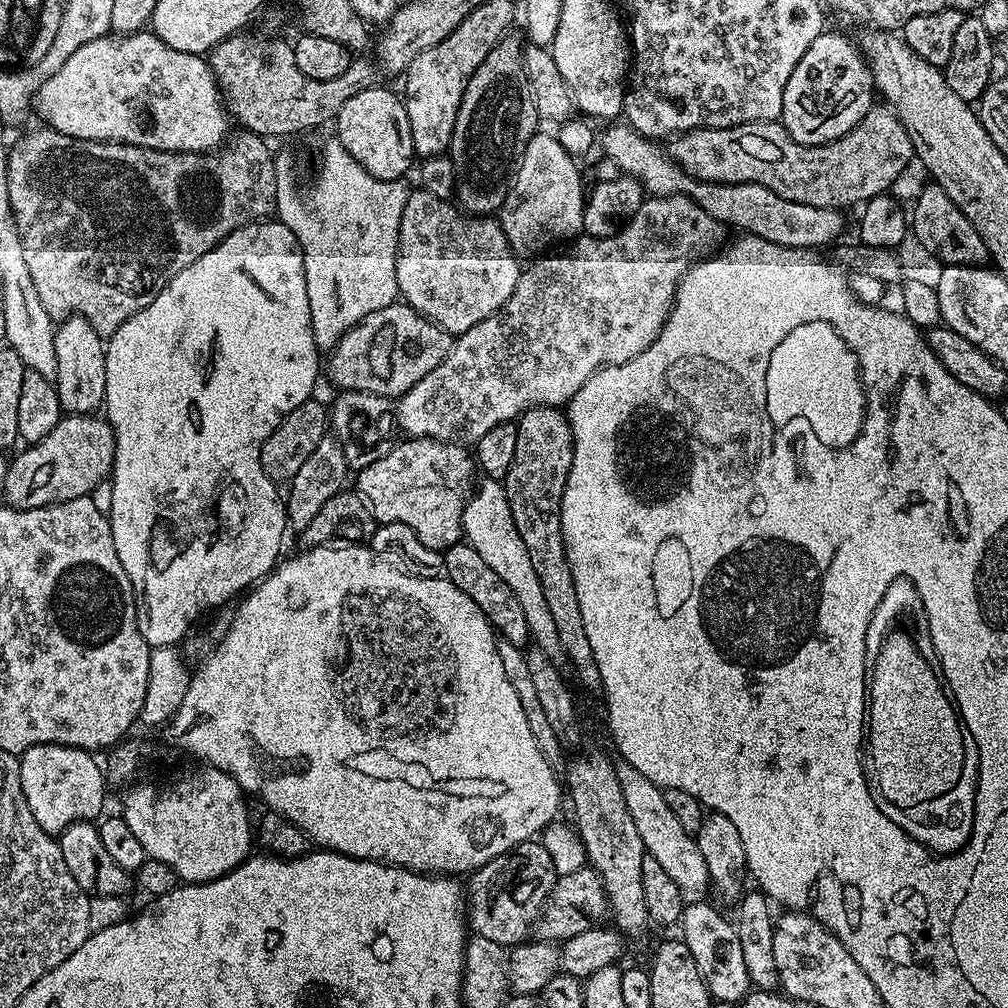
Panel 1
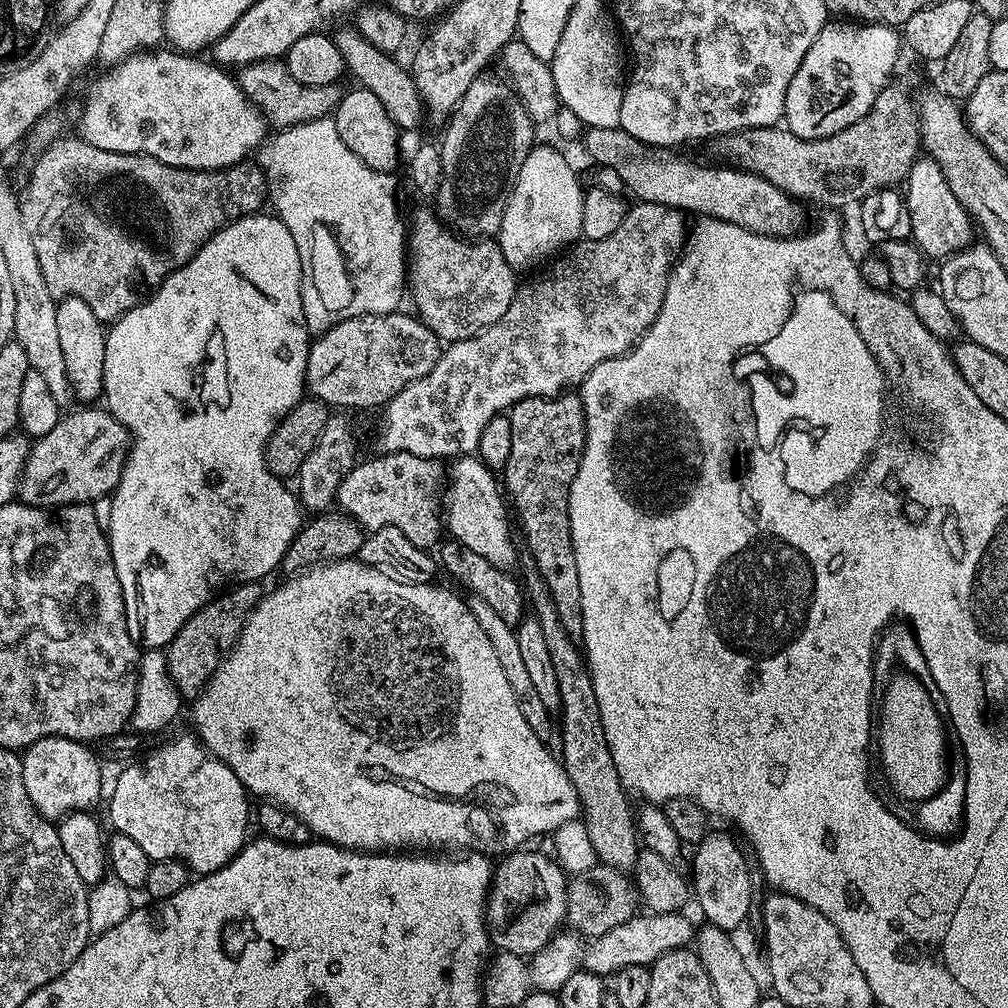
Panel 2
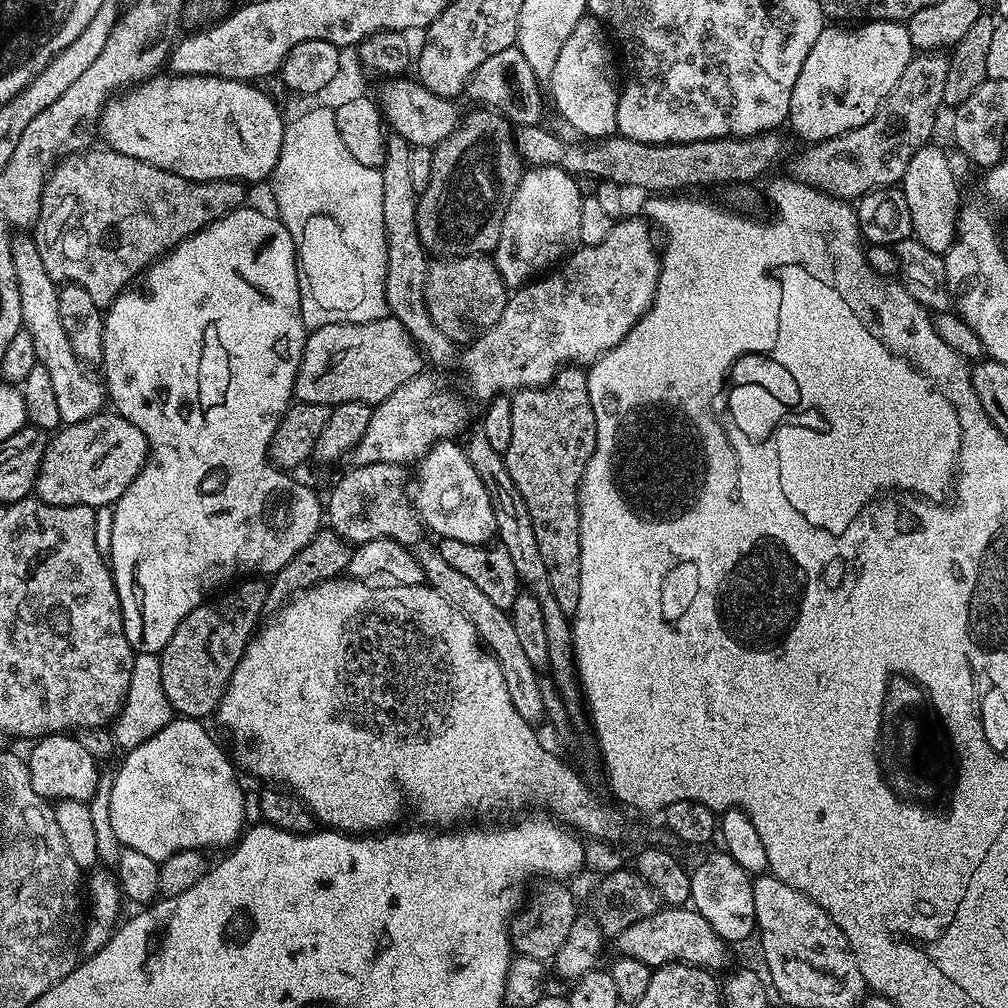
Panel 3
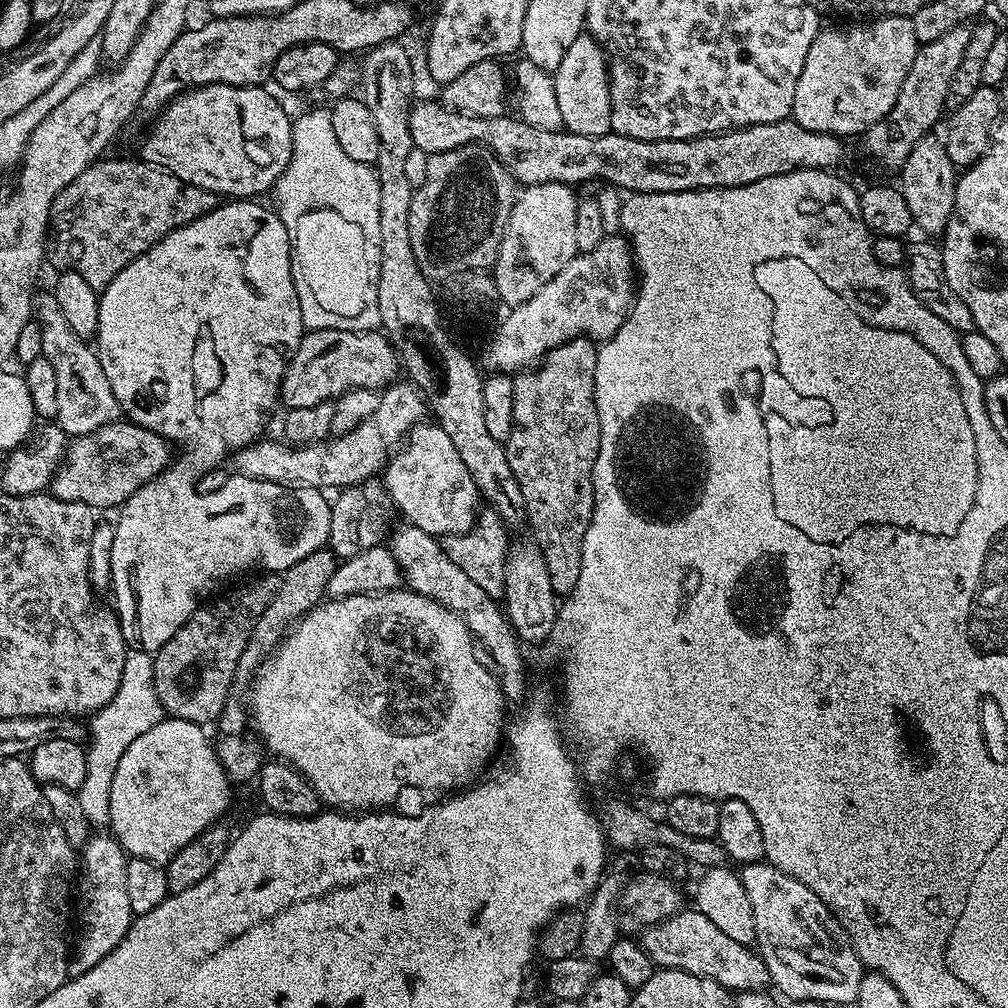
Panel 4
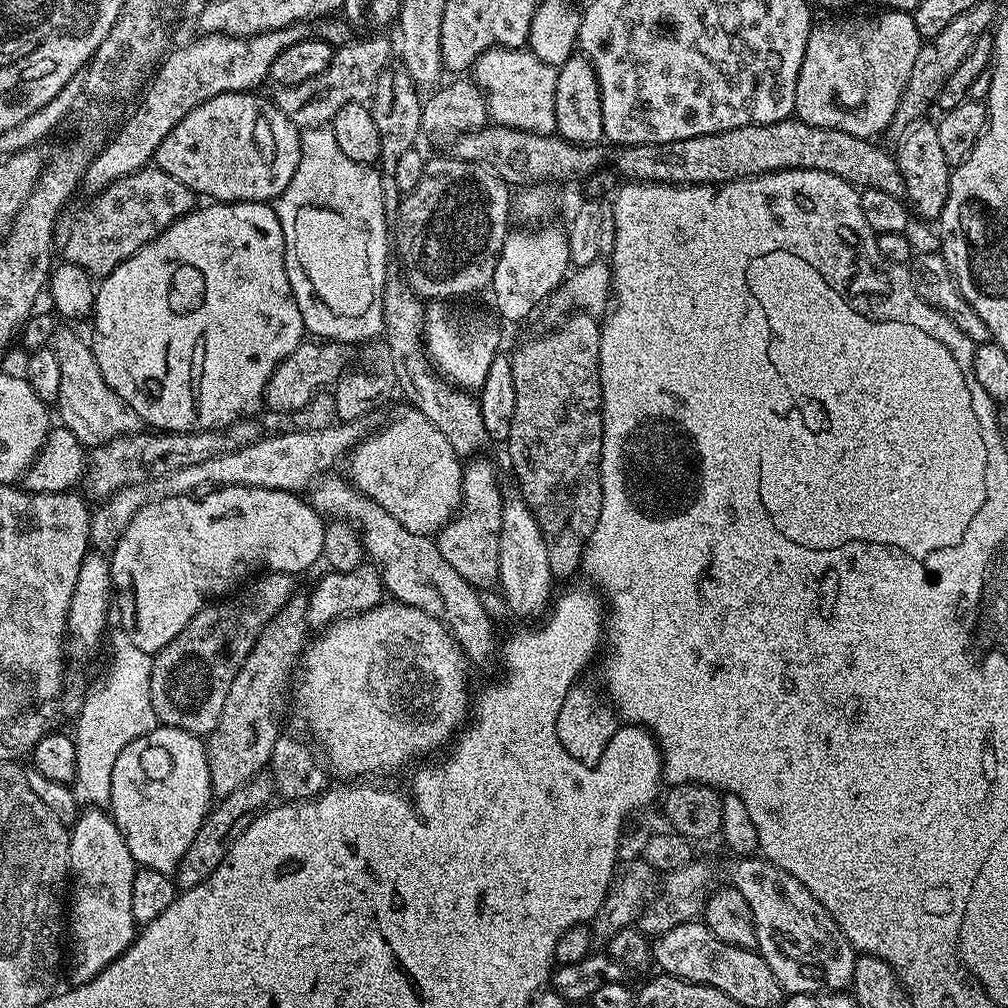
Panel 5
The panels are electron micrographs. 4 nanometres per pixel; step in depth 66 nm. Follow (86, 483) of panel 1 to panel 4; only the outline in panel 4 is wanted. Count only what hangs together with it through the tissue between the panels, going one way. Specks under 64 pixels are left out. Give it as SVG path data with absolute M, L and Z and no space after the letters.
M107 424L89 436L75 437L69 443L60 469L51 482L50 492L57 500L82 502L93 510L115 509L124 505L143 484L150 483L169 467L173 456L173 445L156 432L146 430L141 424Z

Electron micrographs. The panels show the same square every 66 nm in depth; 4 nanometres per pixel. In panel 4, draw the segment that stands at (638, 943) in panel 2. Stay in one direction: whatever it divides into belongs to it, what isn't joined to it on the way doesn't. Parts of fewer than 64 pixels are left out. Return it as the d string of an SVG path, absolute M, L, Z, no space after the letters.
M681 910L670 918L644 929L642 943L646 954L656 963L657 969L686 970L686 974L705 976L718 982L733 994L758 992L772 984L768 967L759 951L722 934L706 914L695 910Z

